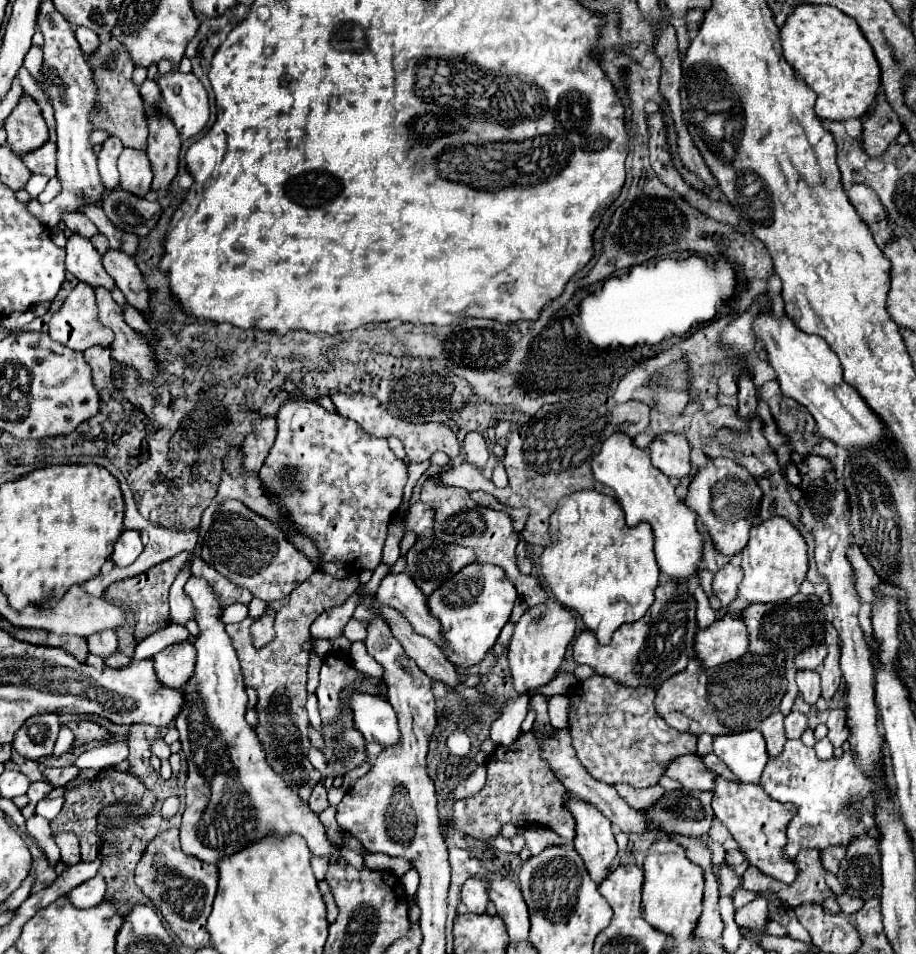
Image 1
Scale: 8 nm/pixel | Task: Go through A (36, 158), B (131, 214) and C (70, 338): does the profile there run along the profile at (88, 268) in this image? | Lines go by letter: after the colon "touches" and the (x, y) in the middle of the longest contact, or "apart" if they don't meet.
A: apart
B: apart
C: touches (87, 284)

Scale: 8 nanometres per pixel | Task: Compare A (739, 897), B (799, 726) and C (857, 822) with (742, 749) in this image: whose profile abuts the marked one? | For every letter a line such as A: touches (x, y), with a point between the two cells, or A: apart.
A: apart
B: apart
C: touches (763, 770)

